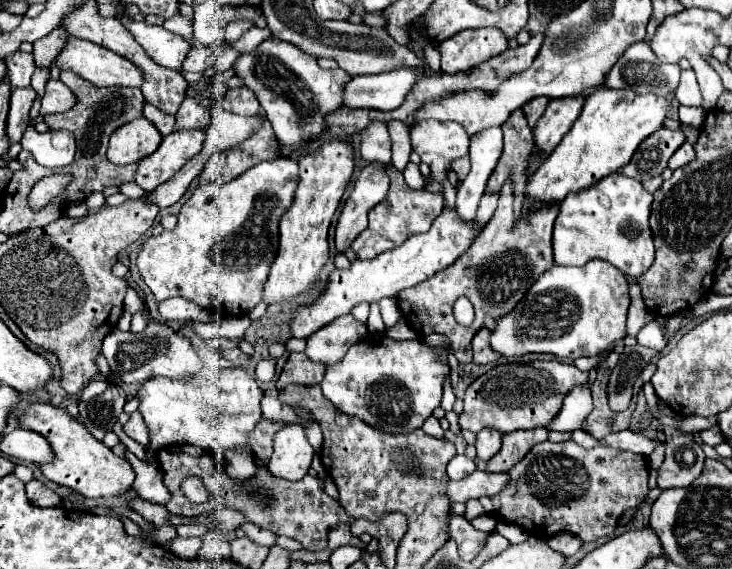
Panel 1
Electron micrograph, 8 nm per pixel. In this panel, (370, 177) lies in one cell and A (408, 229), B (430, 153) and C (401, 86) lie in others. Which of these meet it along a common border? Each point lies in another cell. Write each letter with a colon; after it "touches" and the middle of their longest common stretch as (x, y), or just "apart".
A: touches (375, 205)
B: apart
C: apart

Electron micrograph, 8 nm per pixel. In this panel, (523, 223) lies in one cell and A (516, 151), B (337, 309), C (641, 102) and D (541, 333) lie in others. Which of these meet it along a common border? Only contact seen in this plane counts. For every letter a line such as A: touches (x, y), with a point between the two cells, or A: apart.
A: touches (514, 196)
B: touches (442, 269)
C: touches (541, 204)
D: touches (526, 293)

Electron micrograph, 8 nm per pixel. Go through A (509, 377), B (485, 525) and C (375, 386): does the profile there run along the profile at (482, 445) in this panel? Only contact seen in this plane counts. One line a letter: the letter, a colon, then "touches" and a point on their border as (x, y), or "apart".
A: touches (489, 427)
B: apart
C: apart

